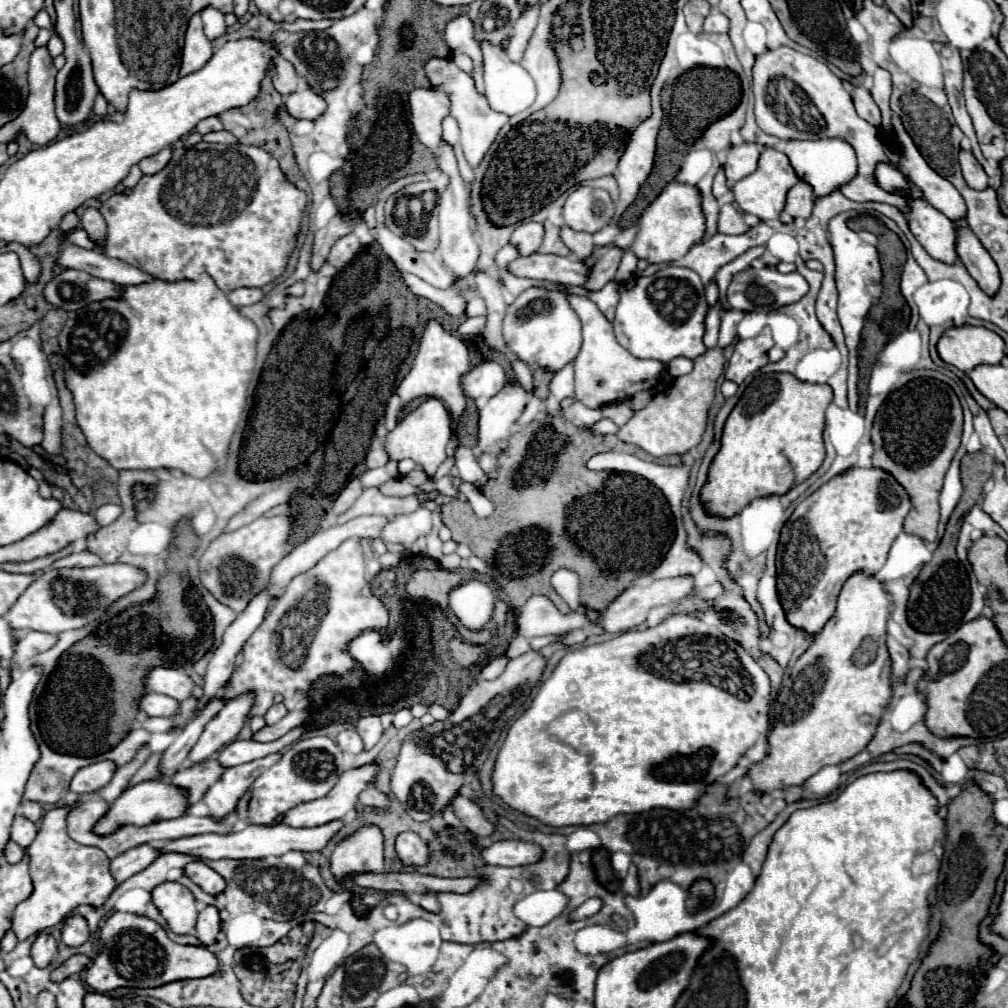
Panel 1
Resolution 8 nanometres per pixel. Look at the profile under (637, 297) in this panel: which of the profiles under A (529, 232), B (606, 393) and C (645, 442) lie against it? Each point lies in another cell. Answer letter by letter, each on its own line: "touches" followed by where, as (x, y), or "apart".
A: apart
B: touches (631, 352)
C: touches (701, 355)

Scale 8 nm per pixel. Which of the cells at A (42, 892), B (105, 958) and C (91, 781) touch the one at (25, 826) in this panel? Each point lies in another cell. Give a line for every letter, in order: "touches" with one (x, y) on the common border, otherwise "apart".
A: touches (33, 839)
B: apart
C: apart

